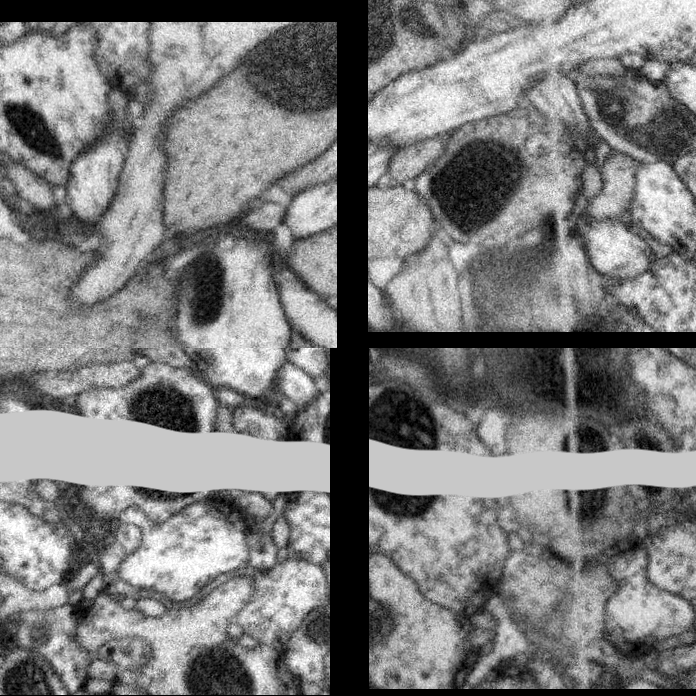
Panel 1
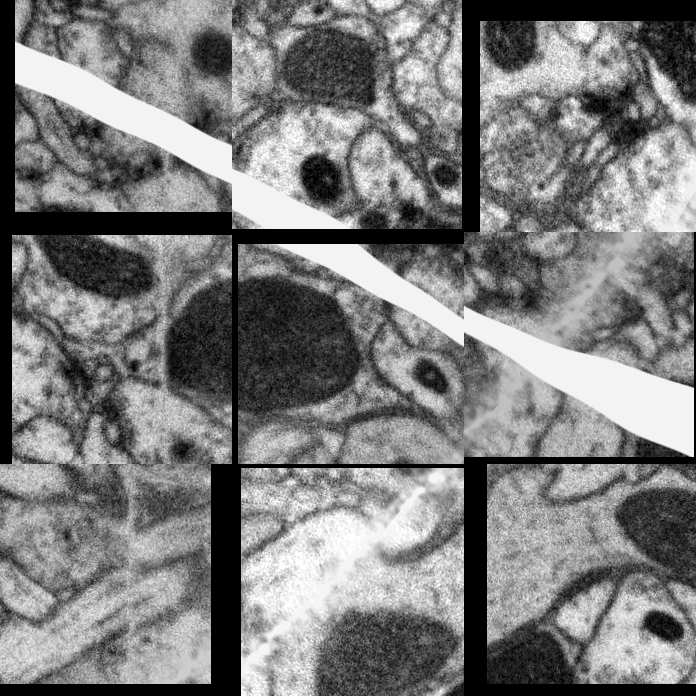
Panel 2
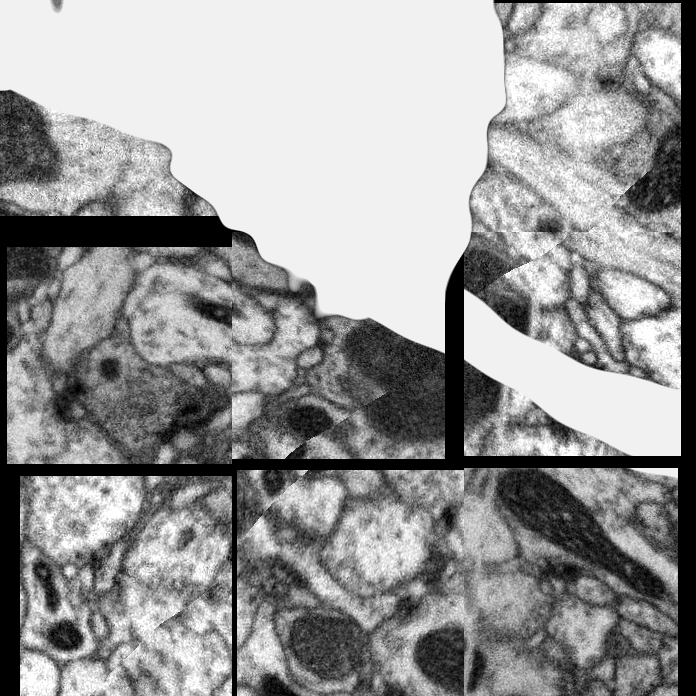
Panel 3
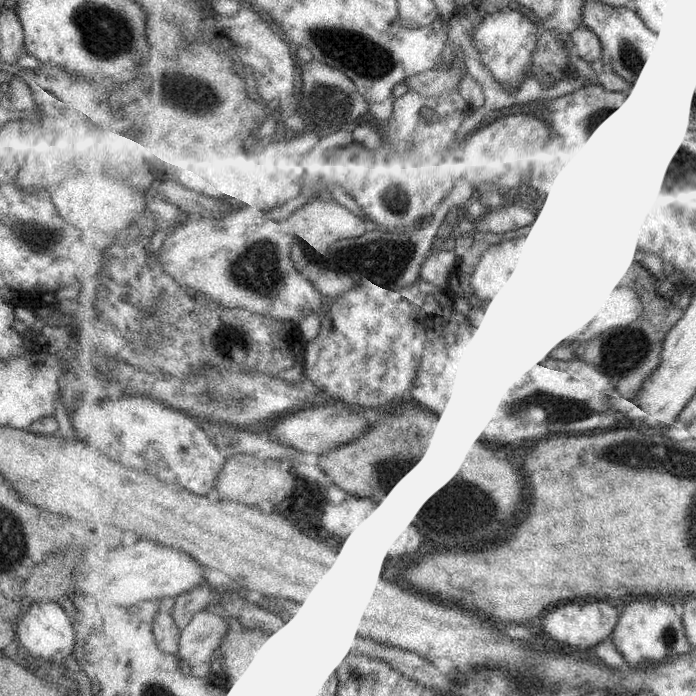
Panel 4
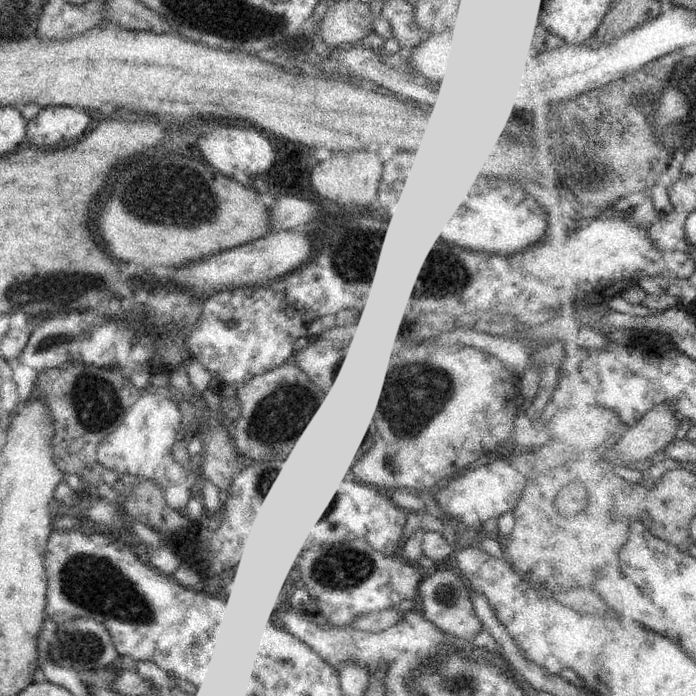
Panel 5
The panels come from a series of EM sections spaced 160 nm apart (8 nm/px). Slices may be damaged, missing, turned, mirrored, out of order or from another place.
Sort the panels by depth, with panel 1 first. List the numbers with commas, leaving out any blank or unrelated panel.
1, 2, 3, 4, 5

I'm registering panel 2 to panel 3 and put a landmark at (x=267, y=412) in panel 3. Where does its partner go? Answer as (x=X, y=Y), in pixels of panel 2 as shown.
(x=430, y=252)

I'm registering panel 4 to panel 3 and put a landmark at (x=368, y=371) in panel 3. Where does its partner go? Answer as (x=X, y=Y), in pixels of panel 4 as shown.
(x=258, y=305)

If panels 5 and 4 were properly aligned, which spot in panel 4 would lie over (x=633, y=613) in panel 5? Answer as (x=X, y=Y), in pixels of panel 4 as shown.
(x=148, y=47)

